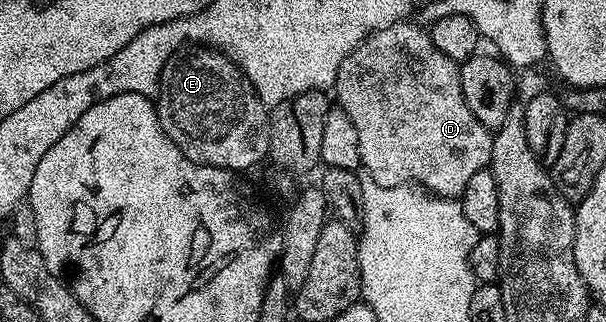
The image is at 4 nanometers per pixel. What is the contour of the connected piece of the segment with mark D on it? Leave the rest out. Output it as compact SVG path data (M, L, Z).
M416 21L395 22L367 35L343 60L343 64L339 68L335 93L337 93L336 105L345 109L347 116L351 116L351 121L355 123L355 129L359 131L359 156L364 173L369 174L381 186L416 184L418 187L428 190L430 194L436 194L438 198L457 200L460 199L463 188L467 188L471 176L475 176L475 172L486 169L489 165L489 157L493 147L493 134L486 126L479 124L479 120L475 120L475 112L471 112L471 108L467 108L467 100L463 100L461 72L458 63L441 52L432 42L430 31Z

